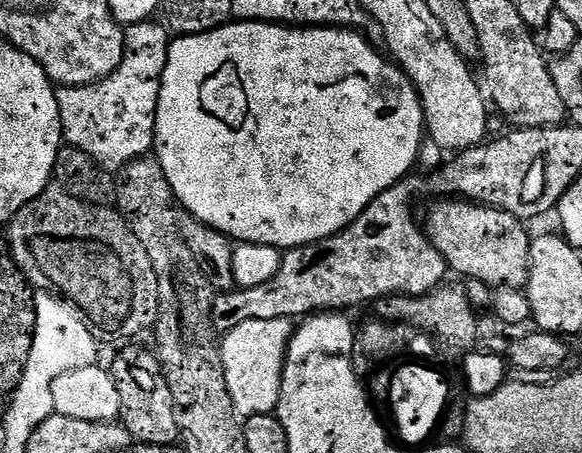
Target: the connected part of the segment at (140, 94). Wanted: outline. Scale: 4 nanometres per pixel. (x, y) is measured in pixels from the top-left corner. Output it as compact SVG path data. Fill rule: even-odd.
M159 21L139 22L125 29L124 59L109 78L93 86L59 87L56 99L63 141L86 152L97 164L113 172L119 171L121 166L133 162L135 158L145 157L156 145L156 113L169 45L169 31Z

